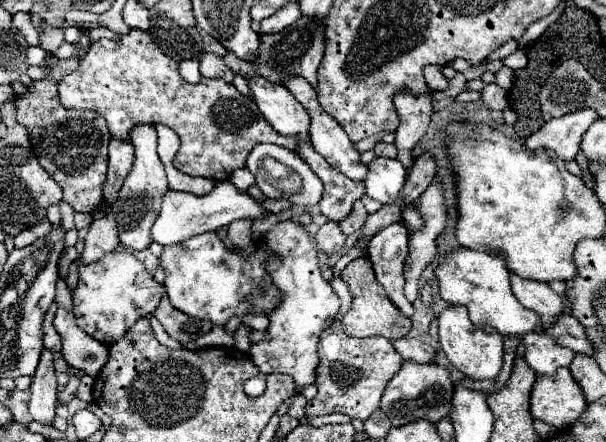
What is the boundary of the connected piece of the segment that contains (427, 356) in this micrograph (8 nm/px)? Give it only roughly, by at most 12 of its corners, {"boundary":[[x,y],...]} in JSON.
{"boundary":[[392,339],[404,359],[432,363],[434,349],[420,339]]}

